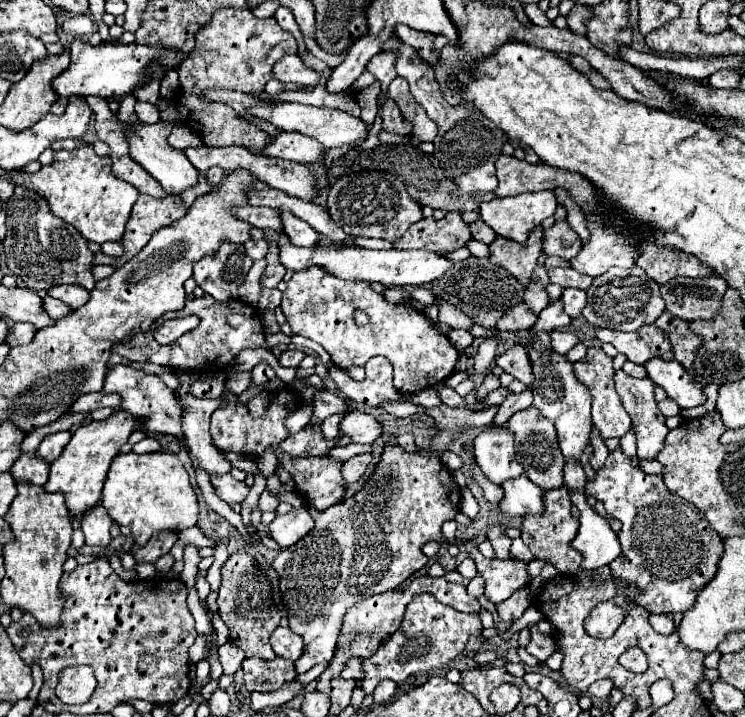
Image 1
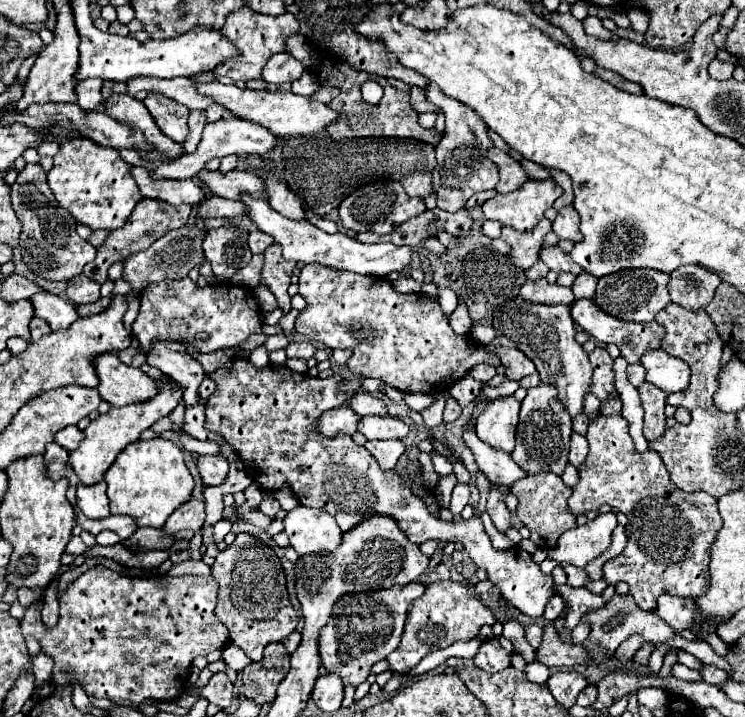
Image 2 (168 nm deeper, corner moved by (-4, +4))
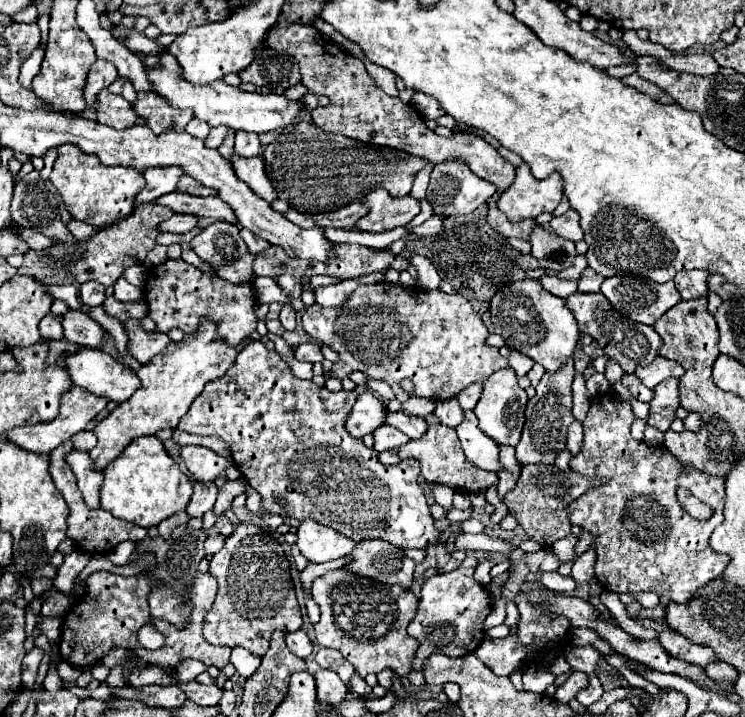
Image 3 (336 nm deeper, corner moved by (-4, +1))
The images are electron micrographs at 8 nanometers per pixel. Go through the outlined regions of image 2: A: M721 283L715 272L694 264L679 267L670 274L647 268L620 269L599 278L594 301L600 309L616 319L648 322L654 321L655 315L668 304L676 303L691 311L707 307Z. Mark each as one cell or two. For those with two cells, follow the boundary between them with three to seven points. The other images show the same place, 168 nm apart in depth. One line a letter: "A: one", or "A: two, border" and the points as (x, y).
A: two, border (670, 274), (667, 292), (672, 302)

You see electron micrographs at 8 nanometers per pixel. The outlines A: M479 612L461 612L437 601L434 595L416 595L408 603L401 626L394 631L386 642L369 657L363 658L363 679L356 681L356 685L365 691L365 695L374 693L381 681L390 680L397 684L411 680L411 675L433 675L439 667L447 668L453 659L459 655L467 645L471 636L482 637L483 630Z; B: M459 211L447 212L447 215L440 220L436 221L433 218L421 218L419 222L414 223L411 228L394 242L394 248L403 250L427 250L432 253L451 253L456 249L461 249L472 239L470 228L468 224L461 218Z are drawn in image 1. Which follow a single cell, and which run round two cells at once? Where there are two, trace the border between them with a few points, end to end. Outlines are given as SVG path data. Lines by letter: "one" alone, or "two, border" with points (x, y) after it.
A: one
B: one

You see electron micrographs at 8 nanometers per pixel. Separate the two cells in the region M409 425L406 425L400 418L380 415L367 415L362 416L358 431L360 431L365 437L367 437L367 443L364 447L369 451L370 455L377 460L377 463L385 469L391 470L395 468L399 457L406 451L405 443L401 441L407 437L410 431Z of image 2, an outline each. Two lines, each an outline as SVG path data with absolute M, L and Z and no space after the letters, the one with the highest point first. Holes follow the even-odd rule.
M380 415L362 416L358 425L368 440L402 440L410 429L400 418Z
M367 440L364 447L385 470L395 468L399 457L406 451L401 440Z

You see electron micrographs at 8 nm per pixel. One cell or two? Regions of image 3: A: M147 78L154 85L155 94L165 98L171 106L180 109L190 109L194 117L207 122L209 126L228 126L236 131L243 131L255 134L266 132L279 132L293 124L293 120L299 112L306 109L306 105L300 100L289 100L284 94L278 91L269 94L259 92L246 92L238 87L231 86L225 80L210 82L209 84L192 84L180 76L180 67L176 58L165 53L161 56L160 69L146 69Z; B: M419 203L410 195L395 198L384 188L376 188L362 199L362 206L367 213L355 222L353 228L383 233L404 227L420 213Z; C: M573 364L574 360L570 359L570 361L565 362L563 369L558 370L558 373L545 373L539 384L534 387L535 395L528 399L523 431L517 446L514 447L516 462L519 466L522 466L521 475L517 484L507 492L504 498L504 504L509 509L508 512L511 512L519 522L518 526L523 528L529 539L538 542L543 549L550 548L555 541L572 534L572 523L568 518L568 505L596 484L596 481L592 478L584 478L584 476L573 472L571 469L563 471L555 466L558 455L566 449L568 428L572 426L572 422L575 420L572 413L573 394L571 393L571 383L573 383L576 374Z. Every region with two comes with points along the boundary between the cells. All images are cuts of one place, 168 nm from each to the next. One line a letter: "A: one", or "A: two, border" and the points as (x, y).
A: one
B: one
C: two, border (554, 465), (527, 464), (522, 466)

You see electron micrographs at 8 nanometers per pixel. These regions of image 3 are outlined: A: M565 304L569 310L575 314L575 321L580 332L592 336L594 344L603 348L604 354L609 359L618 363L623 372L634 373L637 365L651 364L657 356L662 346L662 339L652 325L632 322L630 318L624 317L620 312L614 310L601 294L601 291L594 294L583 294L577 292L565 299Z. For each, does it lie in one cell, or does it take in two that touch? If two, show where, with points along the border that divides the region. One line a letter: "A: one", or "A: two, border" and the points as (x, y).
A: one

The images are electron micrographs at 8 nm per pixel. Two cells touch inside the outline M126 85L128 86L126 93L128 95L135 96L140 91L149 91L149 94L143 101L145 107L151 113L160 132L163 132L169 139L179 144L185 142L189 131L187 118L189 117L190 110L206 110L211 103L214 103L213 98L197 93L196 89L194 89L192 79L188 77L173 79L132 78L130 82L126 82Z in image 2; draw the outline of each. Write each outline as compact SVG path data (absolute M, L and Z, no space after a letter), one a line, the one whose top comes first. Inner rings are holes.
M188 77L173 79L132 78L130 82L126 82L126 85L128 86L126 93L128 95L135 96L140 91L149 91L149 94L158 93L188 107L189 110L206 110L211 103L214 103L213 98L197 93L192 79Z
M151 93L143 101L152 118L157 123L160 132L176 143L183 144L188 134L188 120L190 110L164 95Z

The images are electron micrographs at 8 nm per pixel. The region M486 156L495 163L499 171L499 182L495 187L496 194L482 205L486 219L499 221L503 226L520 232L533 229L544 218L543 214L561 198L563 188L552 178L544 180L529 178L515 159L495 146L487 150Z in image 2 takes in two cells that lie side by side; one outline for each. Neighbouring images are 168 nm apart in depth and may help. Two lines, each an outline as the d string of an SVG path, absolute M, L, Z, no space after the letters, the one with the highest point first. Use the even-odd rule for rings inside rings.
M492 146L487 150L486 156L492 163L495 163L499 171L499 182L495 187L496 194L516 191L527 179L530 179L523 167L505 151Z
M552 178L537 180L527 179L519 189L506 194L495 194L482 205L486 219L499 221L503 226L511 227L517 231L529 231L544 218L544 213L550 209L555 201L561 198L563 188Z

